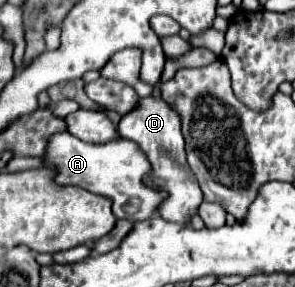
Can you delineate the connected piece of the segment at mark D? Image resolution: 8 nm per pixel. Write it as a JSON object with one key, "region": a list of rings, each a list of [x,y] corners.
{"region":[[[145,97],[139,101],[137,109],[123,115],[117,129],[123,139],[139,143],[139,147],[147,155],[147,161],[151,161],[153,173],[147,175],[147,185],[155,185],[155,189],[163,189],[167,193],[167,199],[161,209],[157,209],[157,215],[165,221],[189,225],[191,217],[203,203],[203,191],[199,189],[199,183],[195,181],[195,175],[185,161],[185,141],[181,135],[179,115],[163,99]]]}

